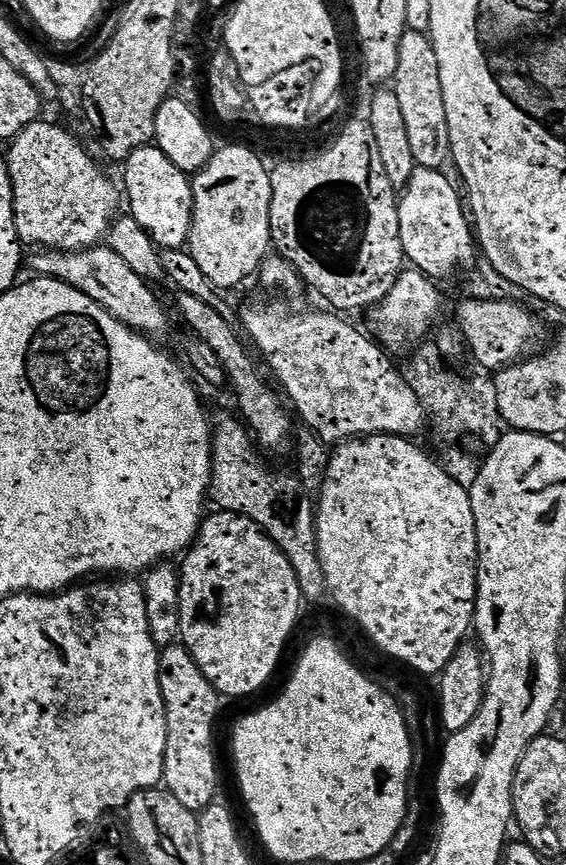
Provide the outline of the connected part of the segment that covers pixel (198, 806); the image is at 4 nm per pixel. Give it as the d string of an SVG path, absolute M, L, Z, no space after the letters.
M175 642L169 648L161 647L158 686L162 690L166 710L166 750L164 751L163 787L186 810L201 813L216 796L216 756L212 753L212 727L216 724L216 711L222 697L216 687L198 670L194 658L183 643Z

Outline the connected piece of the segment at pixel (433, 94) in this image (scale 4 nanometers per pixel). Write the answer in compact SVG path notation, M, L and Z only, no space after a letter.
M406 30L397 46L397 69L390 74L390 88L398 98L398 110L405 122L407 141L417 165L443 169L450 160L450 138L446 126L446 106L442 102L442 86L438 78L438 60L434 54L431 36L423 32Z

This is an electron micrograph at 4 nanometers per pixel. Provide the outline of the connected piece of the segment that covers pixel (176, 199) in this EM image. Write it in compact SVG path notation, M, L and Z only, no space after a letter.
M145 146L134 150L128 155L128 159L123 161L122 168L124 168L124 188L122 184L122 192L128 195L127 211L137 220L138 225L142 226L142 230L148 232L149 238L157 249L183 249L188 243L188 231L192 225L192 182L189 173L184 172L178 166L174 166L174 162L170 162L170 158L166 158L166 154L162 154L162 150L155 146Z

